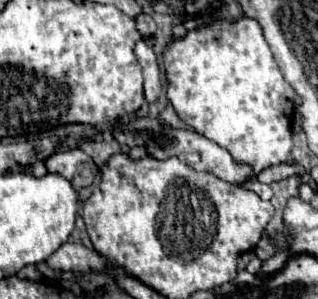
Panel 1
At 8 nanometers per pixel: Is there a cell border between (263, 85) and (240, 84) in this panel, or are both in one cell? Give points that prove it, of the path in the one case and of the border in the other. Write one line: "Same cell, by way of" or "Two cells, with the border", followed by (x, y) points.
Same cell, by way of (252, 81)

